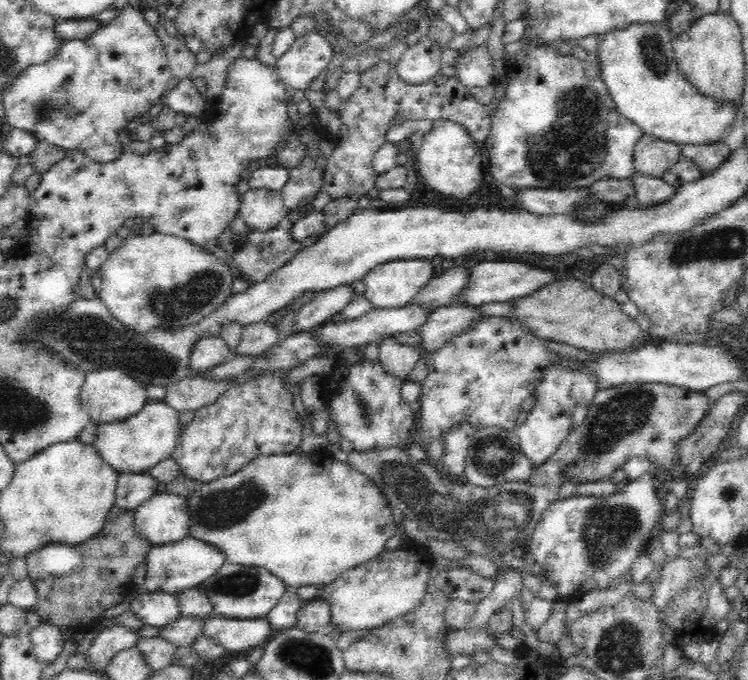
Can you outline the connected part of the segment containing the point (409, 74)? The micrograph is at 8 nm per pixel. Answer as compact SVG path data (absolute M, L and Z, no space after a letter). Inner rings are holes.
M422 37L411 46L406 45L394 63L400 81L416 84L427 81L439 72L440 47L430 37Z

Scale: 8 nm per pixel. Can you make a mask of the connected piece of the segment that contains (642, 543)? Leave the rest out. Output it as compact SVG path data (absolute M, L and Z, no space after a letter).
M650 461L641 476L625 481L624 490L616 496L596 498L577 494L552 502L542 511L531 532L528 552L535 555L564 603L585 591L616 582L642 554L650 536L663 528L654 527L661 523L660 515L665 512L653 488L657 468L656 462Z

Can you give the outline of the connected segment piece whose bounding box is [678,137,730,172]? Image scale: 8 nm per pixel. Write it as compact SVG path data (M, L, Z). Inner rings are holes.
M723 137L708 140L706 143L684 142L678 143L681 155L691 158L703 172L712 170L716 164L729 154L730 148L725 144Z

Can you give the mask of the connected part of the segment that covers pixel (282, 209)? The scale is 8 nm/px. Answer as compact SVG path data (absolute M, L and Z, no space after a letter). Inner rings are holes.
M249 188L239 195L237 210L250 226L275 226L290 210L278 188Z

